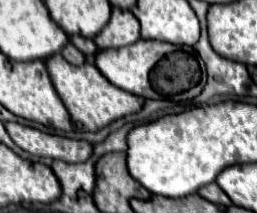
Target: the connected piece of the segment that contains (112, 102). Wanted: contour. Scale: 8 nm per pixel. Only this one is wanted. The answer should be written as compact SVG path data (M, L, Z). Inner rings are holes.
M61 53L47 57L45 65L47 65L47 71L51 75L53 87L55 87L57 95L61 97L63 105L67 107L67 111L71 115L71 123L77 131L97 131L97 129L109 125L111 121L115 121L119 117L125 117L125 115L139 111L145 103L143 97L137 97L137 95L123 91L123 89L115 87L113 83L109 83L95 69L95 65L89 65L89 63L71 65L61 57Z

